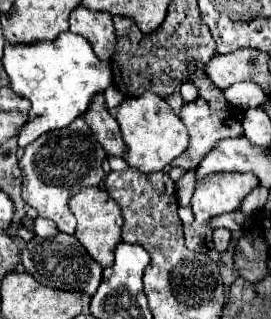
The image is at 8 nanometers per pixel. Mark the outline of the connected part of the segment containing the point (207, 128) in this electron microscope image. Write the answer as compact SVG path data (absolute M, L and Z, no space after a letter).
M198 98L198 100L190 102L190 104L184 104L184 108L180 112L180 118L184 122L184 126L188 128L190 144L188 144L188 148L186 148L186 152L182 156L178 156L176 160L172 160L170 166L180 166L184 170L194 170L200 164L200 160L216 146L218 140L222 140L222 138L234 138L234 136L244 136L244 128L242 128L244 110L240 110L240 108L212 110L206 100Z

